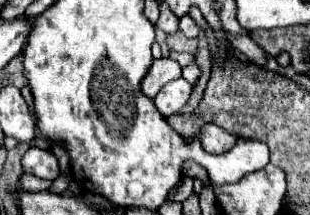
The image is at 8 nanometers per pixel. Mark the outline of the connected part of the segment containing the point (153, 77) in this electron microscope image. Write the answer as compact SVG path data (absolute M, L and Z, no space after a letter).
M155 59L153 65L149 67L147 75L141 81L141 91L143 91L143 95L157 95L165 83L179 79L179 77L181 77L181 67L177 61Z

